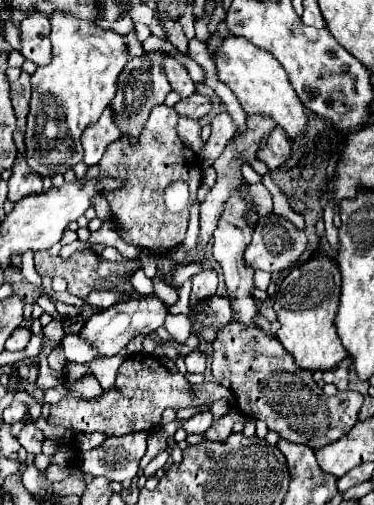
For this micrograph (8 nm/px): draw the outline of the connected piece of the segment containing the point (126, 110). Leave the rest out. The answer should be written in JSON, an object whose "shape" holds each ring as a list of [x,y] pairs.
{"shape":[[[155,52],[155,54],[143,54],[141,58],[137,58],[135,62],[129,62],[123,72],[119,74],[119,86],[117,86],[117,94],[111,100],[109,108],[115,112],[115,120],[119,122],[119,130],[121,136],[129,134],[131,142],[137,142],[151,110],[159,104],[165,102],[165,96],[171,92],[171,84],[167,82],[167,76],[163,74],[161,68],[161,60],[163,60],[163,52]]]}

